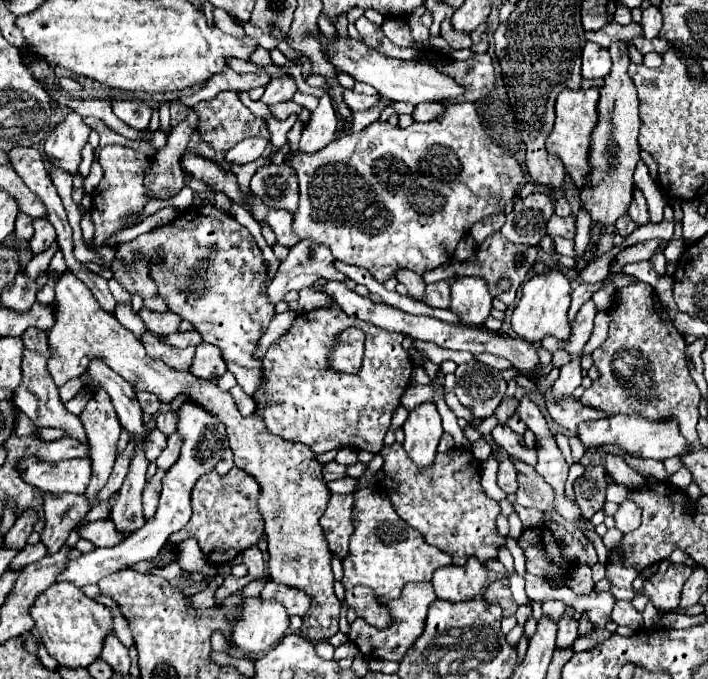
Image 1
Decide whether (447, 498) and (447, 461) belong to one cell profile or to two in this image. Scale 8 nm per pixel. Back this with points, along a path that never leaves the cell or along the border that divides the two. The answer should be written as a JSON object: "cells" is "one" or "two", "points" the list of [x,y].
{"cells":"one","points":[[435,479]]}

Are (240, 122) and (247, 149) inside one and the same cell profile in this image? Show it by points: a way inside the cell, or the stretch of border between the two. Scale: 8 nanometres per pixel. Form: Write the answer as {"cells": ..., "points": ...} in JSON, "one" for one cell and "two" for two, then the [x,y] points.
{"cells":"two","points":[[223,153],[225,151],[231,150],[236,144],[239,144],[242,140],[245,140],[246,138],[256,137],[259,135],[268,136]]}

